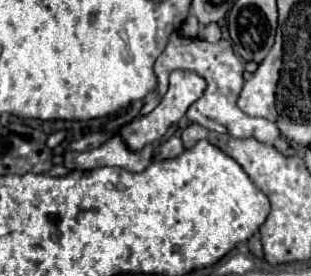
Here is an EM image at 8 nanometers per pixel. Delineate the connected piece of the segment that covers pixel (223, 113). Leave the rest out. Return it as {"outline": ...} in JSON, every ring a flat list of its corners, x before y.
{"outline":[[173,33,165,51,155,61,155,75,159,79,159,87,169,85,169,73,175,69,195,71,197,75,207,79,207,91,187,111,189,121,199,123,217,133,229,133,231,137,237,137,237,139,253,137,261,143,273,143,279,137,279,129,275,127,275,123,267,119,259,119,259,117,249,117,235,105,239,91,243,87,243,63,233,53,233,47,229,41,221,39,215,43,209,43,203,39,187,39,187,37,179,37,177,33]]}

